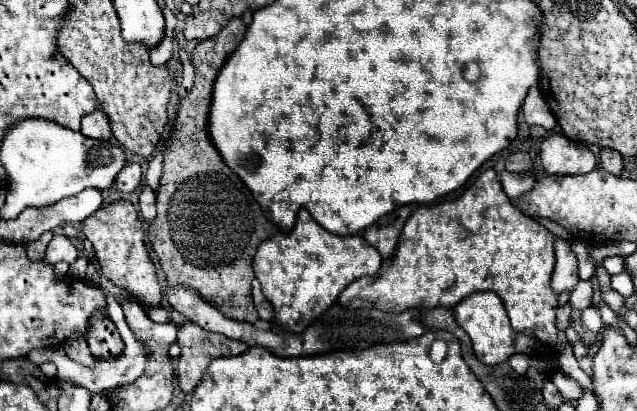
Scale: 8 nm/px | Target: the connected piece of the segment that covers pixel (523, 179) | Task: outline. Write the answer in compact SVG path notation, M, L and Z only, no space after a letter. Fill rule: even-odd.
M503 171L499 175L499 179L501 179L501 185L503 185L503 189L505 189L509 199L519 197L521 193L525 193L535 183L535 177L531 173L509 173L509 171Z

